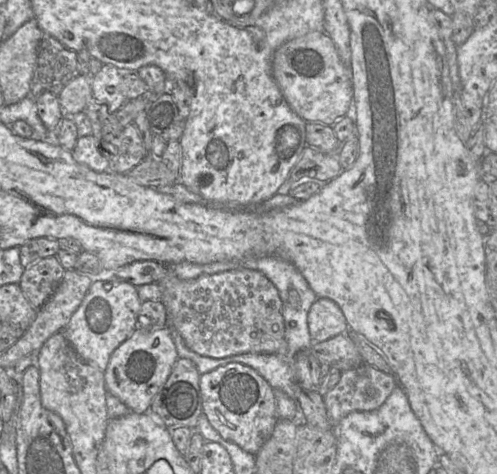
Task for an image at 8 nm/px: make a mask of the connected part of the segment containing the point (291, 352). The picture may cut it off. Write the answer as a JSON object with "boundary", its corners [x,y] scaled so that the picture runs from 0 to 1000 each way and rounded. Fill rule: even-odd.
{"boundary":[[[553,538],[495,542],[483,549],[429,553],[421,557],[398,557],[368,551],[344,559],[348,576],[366,591],[392,589],[408,578],[435,578],[449,572],[473,568],[505,568],[527,574],[559,610],[567,633],[569,669],[573,675],[573,715],[577,722],[575,743],[529,747],[529,745],[487,745],[449,755],[431,755],[402,749],[376,732],[360,700],[342,690],[344,709],[352,724],[358,753],[382,757],[396,774],[402,789],[421,785],[439,772],[481,764],[503,772],[517,783],[549,819],[555,844],[555,863],[561,882],[581,884],[590,890],[612,890],[612,878],[598,850],[600,821],[626,823],[632,819],[622,772],[620,734],[632,724],[620,690],[620,660],[628,641],[640,629],[626,610],[608,576],[579,549]]]}

